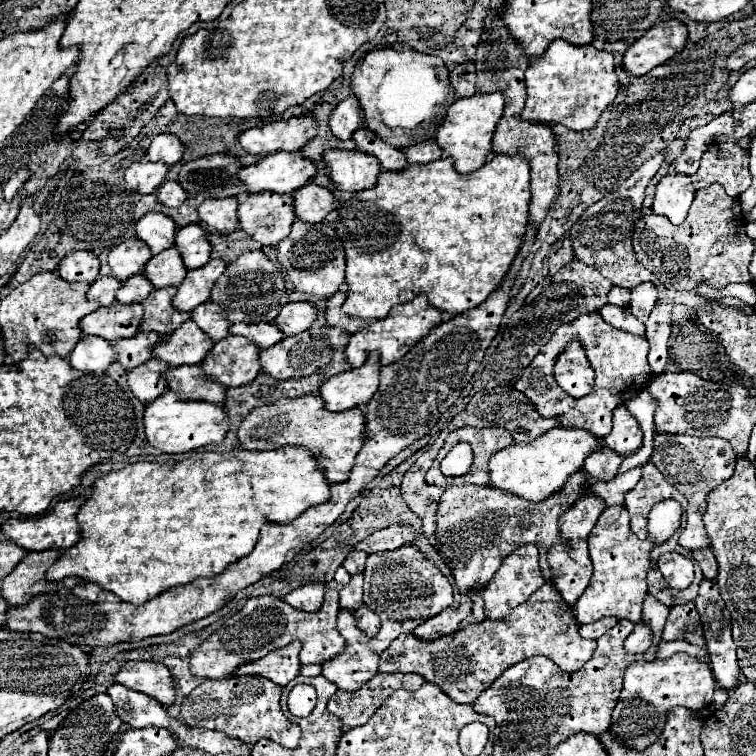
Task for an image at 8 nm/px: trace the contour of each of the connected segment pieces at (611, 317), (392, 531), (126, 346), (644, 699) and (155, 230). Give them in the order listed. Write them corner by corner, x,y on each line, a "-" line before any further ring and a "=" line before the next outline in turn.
604,305
600,309
600,315
602,315
604,321
614,325
616,329
622,329
622,331
628,331
628,333
634,333
634,335
644,335
644,323
634,319
634,315
624,307
=
390,525
390,527
374,531
370,537
366,537
358,545
354,545
354,549
366,551
366,553
378,553
378,551
388,551
388,549
392,551
406,543
412,543
414,537
416,537
416,531
412,531
412,527
=
136,333
128,339
114,341
114,351
118,353
118,363
124,369
134,369
150,359
150,347
152,347
152,335
150,333
=
676,653
670,659
656,659
650,663
634,661
626,667
620,701
612,711
610,733
620,745
634,751
644,751
656,741
656,737
662,735
666,713
672,707
684,705
694,711
706,709
712,703
712,693
714,679
710,667
686,653
=
146,213
136,225
136,237
146,241
152,255
158,255
160,251
172,247
176,231
176,223
164,213

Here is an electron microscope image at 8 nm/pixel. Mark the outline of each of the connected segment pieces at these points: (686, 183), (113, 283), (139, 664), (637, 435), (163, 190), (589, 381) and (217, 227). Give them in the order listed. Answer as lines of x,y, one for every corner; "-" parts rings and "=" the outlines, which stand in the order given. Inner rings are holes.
668,173
656,185
652,211
668,217
674,225
680,225
688,215
692,197
694,197
694,187
690,183
690,177
=
98,277
88,291
88,299
98,301
100,305
112,305
114,303
114,295
116,291
122,287
122,283
114,277
=
126,661
114,679
134,691
154,697
164,707
176,701
176,689
170,669
158,661
=
624,405
614,409
614,427
604,437
604,443
620,455
634,453
642,447
642,429
=
164,181
164,185
160,185
154,195
158,197
158,203
166,207
180,207
188,197
178,181
=
570,341
570,345
566,345
554,365
554,377
558,385
572,397
582,397
590,393
594,385
594,369
590,367
582,343
=
236,197
228,199
206,199
198,207
198,217
200,223
208,233
230,233
238,227
238,217
236,217
236,207
238,201

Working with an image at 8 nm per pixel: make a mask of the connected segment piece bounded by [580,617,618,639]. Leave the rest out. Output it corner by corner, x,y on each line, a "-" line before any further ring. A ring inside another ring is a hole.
604,617
604,619
598,619
596,623
590,623
590,625
580,625
580,635
586,637
586,639
598,639
602,637
608,629
612,629
618,621
612,621
612,617

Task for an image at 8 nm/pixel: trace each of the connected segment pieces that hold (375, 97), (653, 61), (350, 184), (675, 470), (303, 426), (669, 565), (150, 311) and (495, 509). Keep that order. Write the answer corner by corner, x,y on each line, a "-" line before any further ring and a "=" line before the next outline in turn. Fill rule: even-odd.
408,45
402,49
372,49
366,53
354,69
352,93
360,101
366,127
396,149
434,139
454,101
454,89
448,81
444,61
436,55
414,51
=
668,19
658,23
626,49
622,57
622,69
634,77
644,75
682,51
686,37
688,31
682,21
=
328,149
322,153
322,161
332,183
340,191
352,193
370,189
374,187
380,173
380,161
374,155
366,155
362,151
=
656,433
654,435
654,451
650,461
660,469
660,473
670,481
686,499
688,499
688,511
686,511
686,529
678,537
678,543
686,547
688,551
700,549
710,545
710,539
706,535
706,529
702,525
702,513
706,511
706,493
718,487
722,481
726,481
734,473
734,451
724,439
716,437
690,437
690,435
670,435
670,433
=
304,395
298,399
282,399
270,407
258,407
250,411
240,423
238,439
242,449
268,451
278,449
280,445
300,445
314,453
318,469
324,471
324,477
330,483
346,481
354,465
354,457
360,451
364,439
364,413
354,407
340,413
330,413
324,409
320,395
=
662,555
658,559
658,569
670,587
684,589
694,579
694,563
682,555
=
176,287
166,289
154,289
144,301
144,317
142,317
142,331
156,331
160,335
172,333
176,327
180,327
184,321
190,319
190,313
176,311
170,301
176,293
=
636,467
628,473
616,475
612,481
600,481
594,477
582,477
580,473
574,473
568,477
566,485
554,493
554,497
546,497
546,501
530,503
526,499
514,497
510,493
500,493
494,487
480,487
480,485
448,485
444,487
440,495
440,503
436,509
436,541
438,541
438,557
440,561
450,569
460,603
454,611
442,611
434,615
432,619
426,619
426,623
418,625
412,633
420,639
436,639
440,635
454,633
460,623
472,613
472,593
478,593
480,587
484,587
492,575
498,571
502,559
518,549
520,545
534,543
540,551
542,561
542,575
544,579
552,579
552,571
548,569
548,549
558,541
559,528
558,517
562,515
562,509
566,509
570,503
574,503
582,493
582,483
586,479
586,487
602,497
606,505
622,505
624,493
630,491
642,475
642,467
-
484,531
484,533
480,533
-
484,547
484,549
480,549

